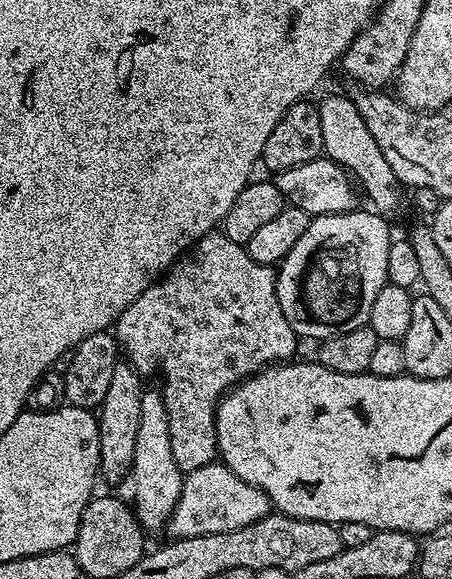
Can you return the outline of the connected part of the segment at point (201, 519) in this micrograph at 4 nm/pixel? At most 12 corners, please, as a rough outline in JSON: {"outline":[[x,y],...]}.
{"outline":[[220,461],[184,476],[173,539],[231,533],[270,514]]}

